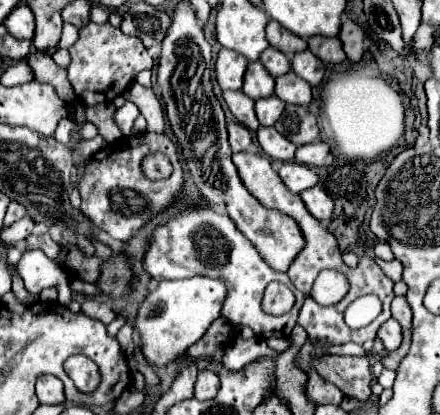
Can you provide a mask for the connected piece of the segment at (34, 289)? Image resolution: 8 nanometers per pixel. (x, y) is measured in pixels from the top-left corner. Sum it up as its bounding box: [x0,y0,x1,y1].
[17,248,71,302]

